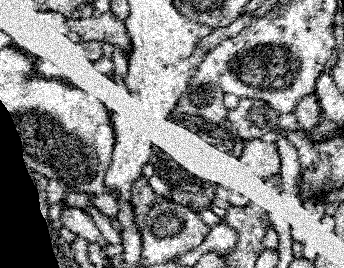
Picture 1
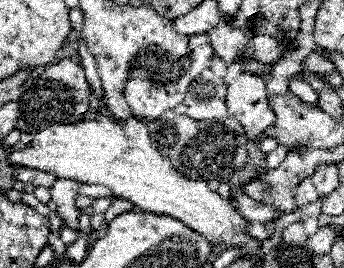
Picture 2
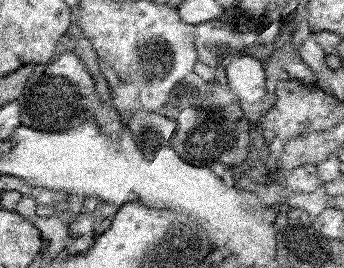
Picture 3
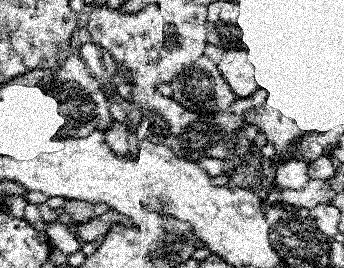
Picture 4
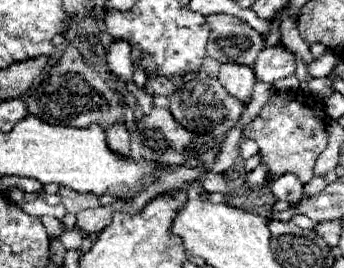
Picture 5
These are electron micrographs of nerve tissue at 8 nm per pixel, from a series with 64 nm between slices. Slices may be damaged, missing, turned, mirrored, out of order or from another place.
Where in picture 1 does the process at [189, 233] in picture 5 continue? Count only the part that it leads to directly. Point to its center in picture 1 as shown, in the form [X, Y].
[165, 47]

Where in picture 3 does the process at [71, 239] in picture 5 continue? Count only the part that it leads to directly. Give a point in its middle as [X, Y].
[52, 228]

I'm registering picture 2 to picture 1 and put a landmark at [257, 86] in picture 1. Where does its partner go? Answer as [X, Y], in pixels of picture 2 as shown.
[178, 77]

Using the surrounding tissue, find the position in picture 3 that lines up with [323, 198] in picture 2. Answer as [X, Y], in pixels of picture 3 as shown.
[327, 180]

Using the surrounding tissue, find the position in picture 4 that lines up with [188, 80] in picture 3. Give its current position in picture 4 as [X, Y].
[197, 61]

